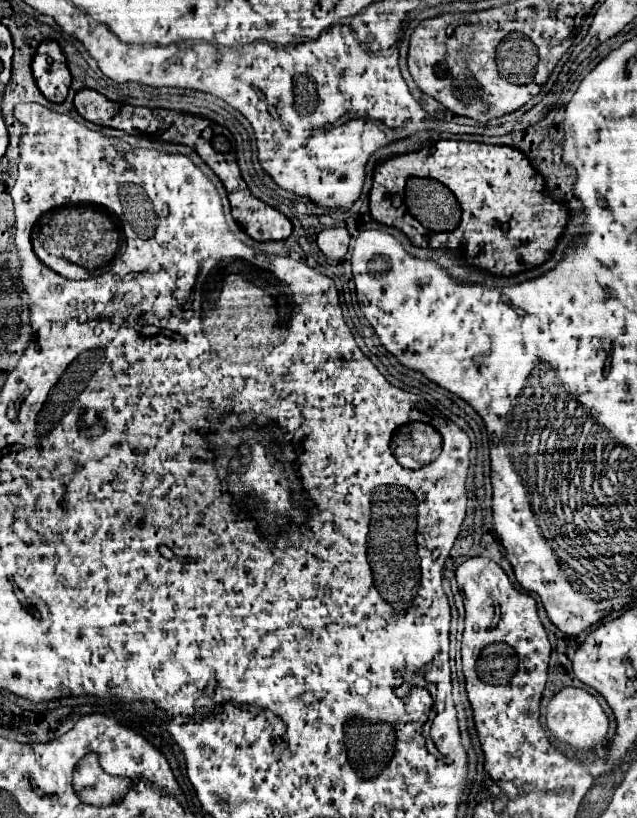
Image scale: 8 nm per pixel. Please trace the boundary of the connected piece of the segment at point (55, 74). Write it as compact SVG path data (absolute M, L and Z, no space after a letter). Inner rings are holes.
M55 41L41 43L31 67L39 91L49 101L63 103L71 87L71 73L67 69L67 61L59 45Z

